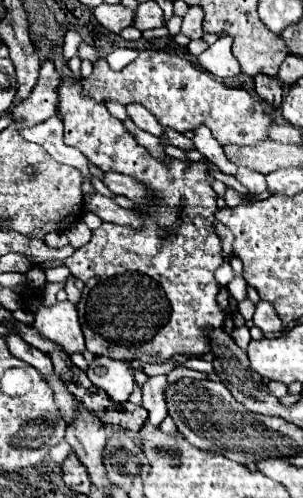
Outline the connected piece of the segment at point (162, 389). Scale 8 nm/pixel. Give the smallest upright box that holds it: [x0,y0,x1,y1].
[140,375,168,427]

